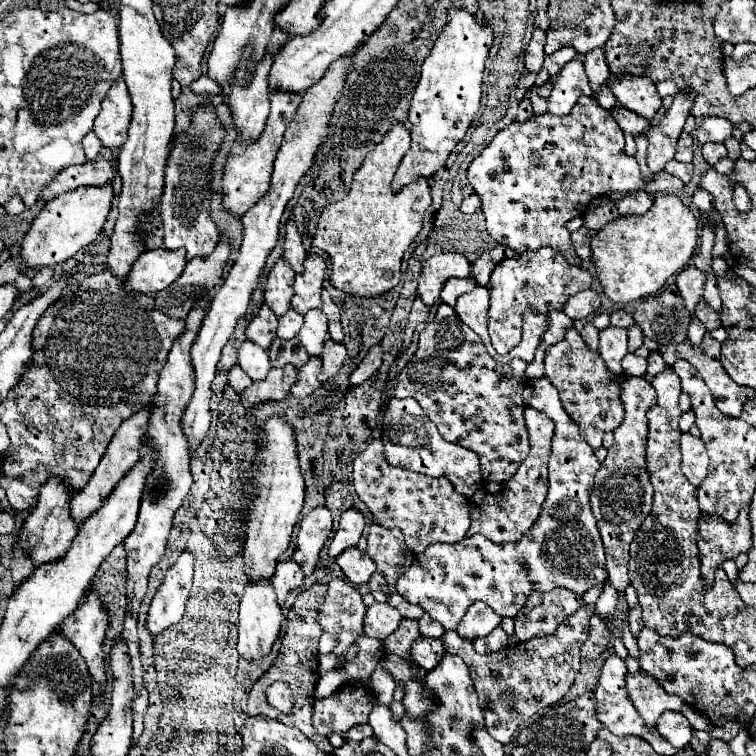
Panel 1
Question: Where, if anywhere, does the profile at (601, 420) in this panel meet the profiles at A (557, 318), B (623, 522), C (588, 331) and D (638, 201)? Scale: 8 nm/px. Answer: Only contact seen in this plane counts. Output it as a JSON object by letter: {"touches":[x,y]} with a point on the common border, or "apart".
{"A":{"touches":[558,339]},"B":{"touches":[622,404]},"C":{"touches":[586,342]},"D":"apart"}

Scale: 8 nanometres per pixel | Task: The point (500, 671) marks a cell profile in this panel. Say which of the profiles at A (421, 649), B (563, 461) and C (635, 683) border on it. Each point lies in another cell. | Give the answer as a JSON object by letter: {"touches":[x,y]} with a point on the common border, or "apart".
{"A":{"touches":[443,645]},"B":{"touches":[590,588]},"C":"apart"}

